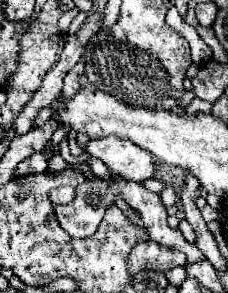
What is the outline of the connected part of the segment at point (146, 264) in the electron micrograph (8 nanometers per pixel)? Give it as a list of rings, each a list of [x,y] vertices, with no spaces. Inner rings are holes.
[[[153,240],[139,242],[127,258],[127,270],[131,274],[139,274],[143,270],[163,272],[163,270],[169,270],[169,268],[179,266],[179,264],[185,264],[183,252],[163,248],[161,244],[155,244]]]

